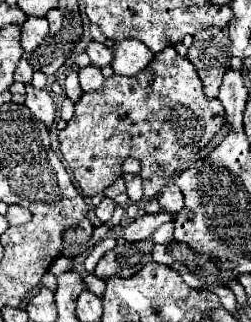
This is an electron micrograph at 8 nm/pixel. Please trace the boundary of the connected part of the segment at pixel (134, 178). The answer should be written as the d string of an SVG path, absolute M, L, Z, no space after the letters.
M122 175L126 181L126 189L128 189L128 197L130 201L140 201L142 199L142 179L140 175Z

